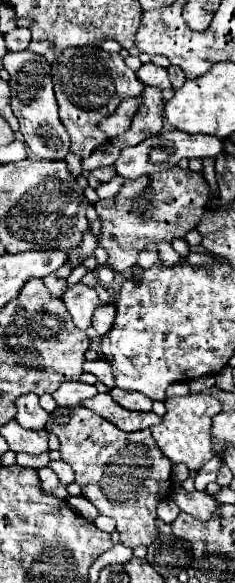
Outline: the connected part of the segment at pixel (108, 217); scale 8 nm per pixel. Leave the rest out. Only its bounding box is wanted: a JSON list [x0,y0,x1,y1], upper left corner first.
[96,165,210,271]

